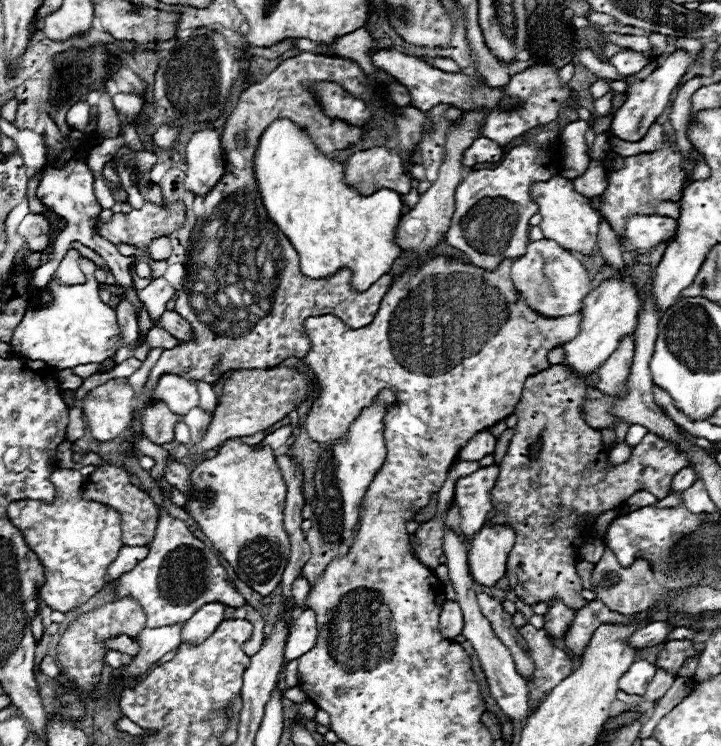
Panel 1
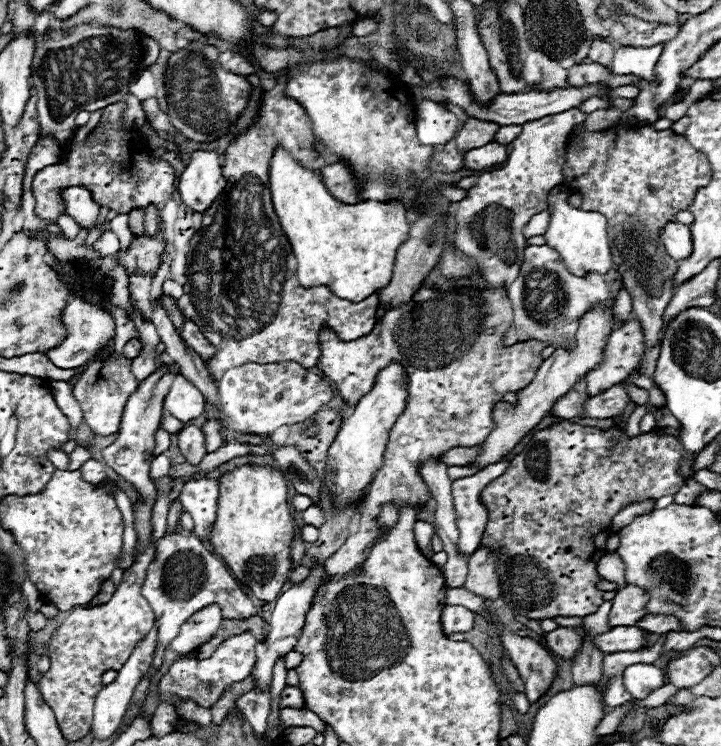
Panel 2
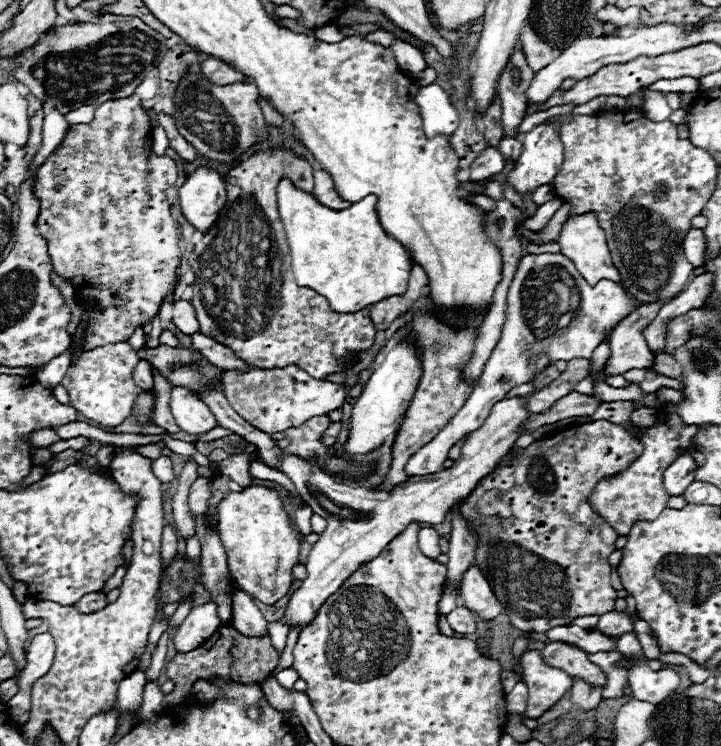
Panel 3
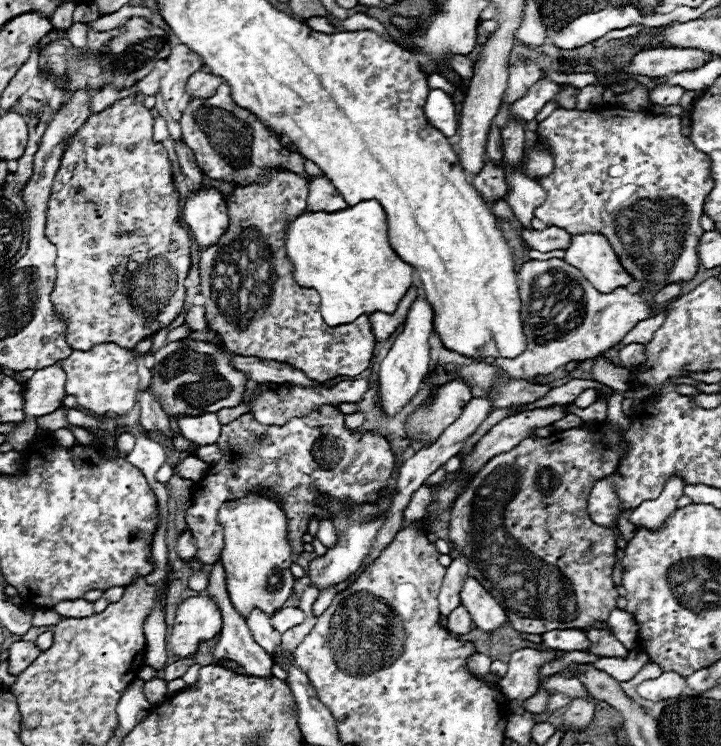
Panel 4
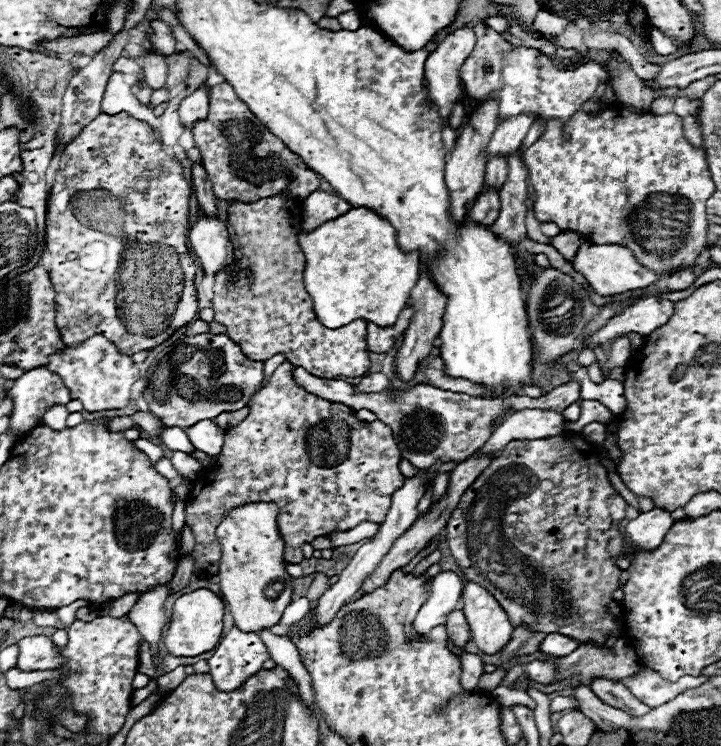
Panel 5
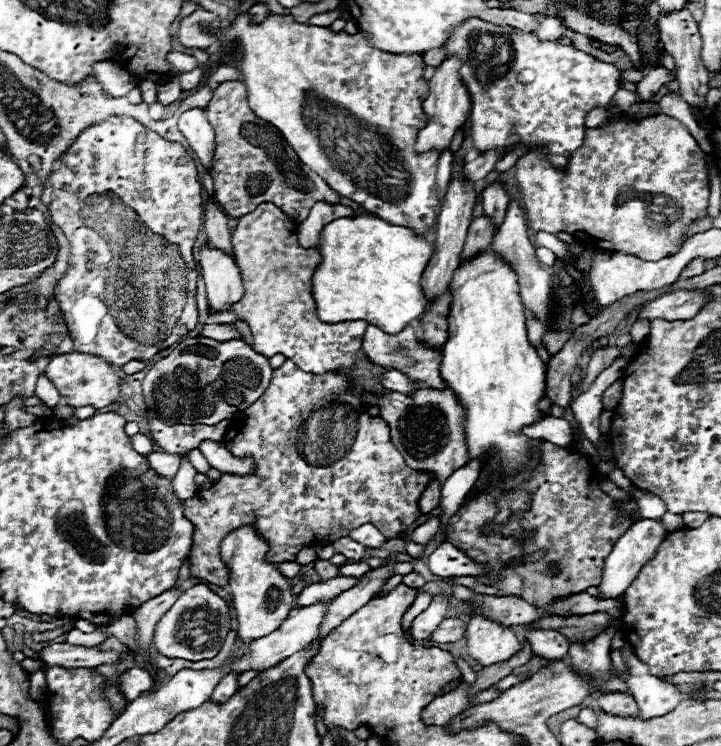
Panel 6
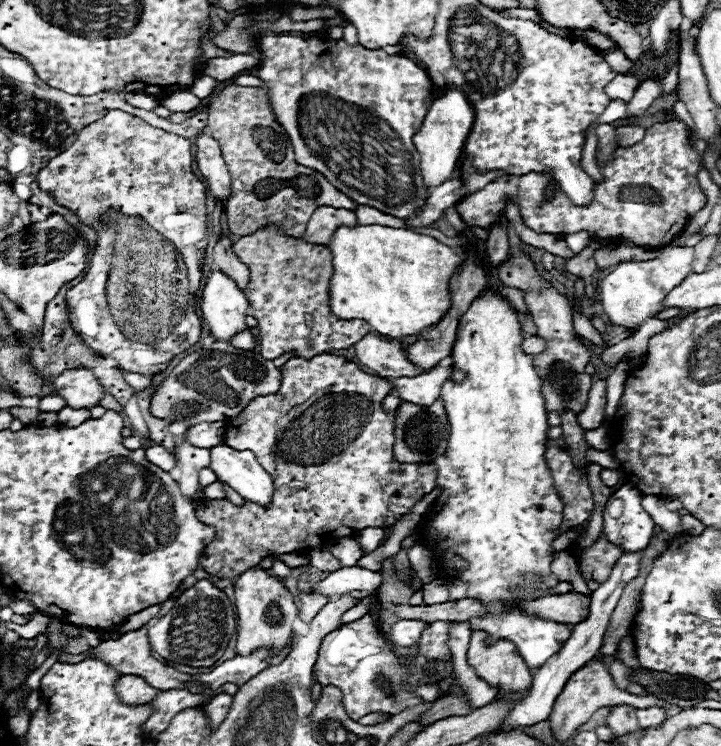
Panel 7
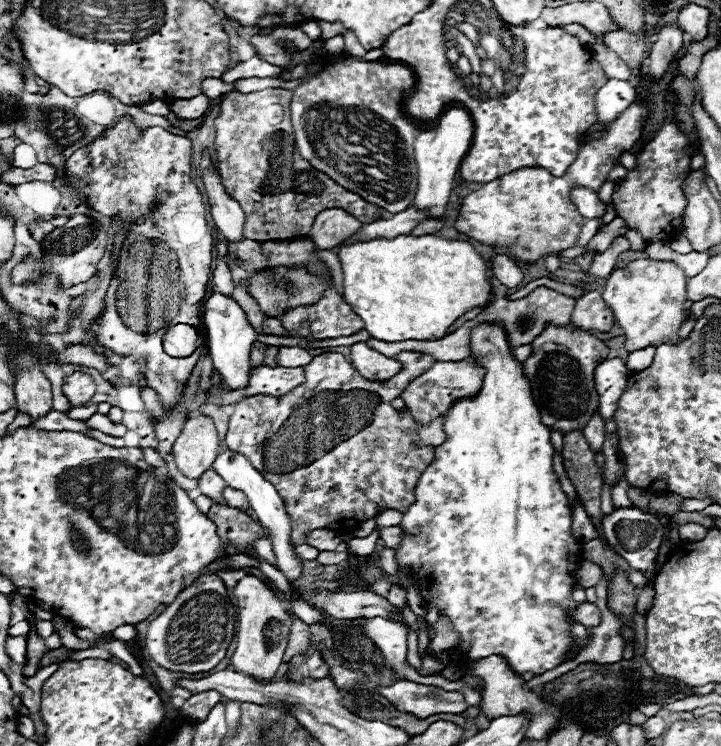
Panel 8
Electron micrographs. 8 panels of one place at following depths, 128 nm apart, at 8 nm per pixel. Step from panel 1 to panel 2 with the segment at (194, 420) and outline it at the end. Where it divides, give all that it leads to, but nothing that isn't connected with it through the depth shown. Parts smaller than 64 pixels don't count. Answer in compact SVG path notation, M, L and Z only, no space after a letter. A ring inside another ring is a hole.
M186 424L178 434L178 448L190 464L198 464L206 456L206 436L196 424Z

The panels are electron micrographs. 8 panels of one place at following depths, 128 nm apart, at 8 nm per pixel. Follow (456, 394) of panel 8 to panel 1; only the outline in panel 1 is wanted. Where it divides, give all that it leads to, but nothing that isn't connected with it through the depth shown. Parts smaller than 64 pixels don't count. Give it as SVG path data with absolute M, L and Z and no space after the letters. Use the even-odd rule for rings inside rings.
M294 368L236 370L224 380L222 396L218 398L218 406L216 406L216 416L208 426L206 436L202 438L202 442L188 448L188 454L206 454L218 448L218 444L222 444L228 438L252 436L256 432L270 428L280 418L290 414L290 410L298 406L298 402L306 400L308 394L314 394L312 388L314 388L312 380Z

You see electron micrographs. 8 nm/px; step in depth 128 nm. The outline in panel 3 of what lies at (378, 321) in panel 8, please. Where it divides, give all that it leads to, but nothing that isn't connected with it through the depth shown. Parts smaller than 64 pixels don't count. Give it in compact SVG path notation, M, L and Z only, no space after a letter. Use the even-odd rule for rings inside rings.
M282 178L278 182L278 212L292 252L292 270L294 270L296 284L304 288L312 288L318 294L322 294L330 302L332 310L356 312L380 302L382 298L404 294L410 276L410 256L408 250L390 234L386 234L386 230L382 228L376 214L374 196L366 196L360 202L354 202L350 208L332 210L320 204L314 198L314 194L296 188L290 178Z

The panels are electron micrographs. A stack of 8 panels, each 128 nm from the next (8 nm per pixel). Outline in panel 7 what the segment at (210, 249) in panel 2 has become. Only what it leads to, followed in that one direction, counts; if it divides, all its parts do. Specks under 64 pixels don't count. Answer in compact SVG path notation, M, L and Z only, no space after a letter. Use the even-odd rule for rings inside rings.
M270 224L266 228L258 228L254 234L248 234L248 236L242 236L240 240L236 240L234 252L250 270L250 282L248 282L244 294L250 304L250 314L258 320L260 354L266 360L274 360L288 352L294 352L298 358L310 360L318 354L328 354L332 350L350 348L372 330L368 322L340 320L330 312L328 282L332 276L332 254L326 246L308 244L294 236L284 236L278 226Z

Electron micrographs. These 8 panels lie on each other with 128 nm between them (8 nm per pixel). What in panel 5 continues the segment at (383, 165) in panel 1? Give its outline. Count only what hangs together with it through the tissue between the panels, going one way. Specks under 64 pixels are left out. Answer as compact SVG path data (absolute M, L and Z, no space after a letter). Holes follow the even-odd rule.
M314 190L302 202L302 228L314 230L318 224L338 218L340 214L348 212L352 206L342 200L338 194L330 194L324 190Z

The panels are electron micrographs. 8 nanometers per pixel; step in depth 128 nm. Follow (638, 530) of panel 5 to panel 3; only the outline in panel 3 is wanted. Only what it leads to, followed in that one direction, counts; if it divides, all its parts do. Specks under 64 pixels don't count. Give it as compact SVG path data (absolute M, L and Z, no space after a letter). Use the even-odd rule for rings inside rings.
M696 444L688 446L664 472L664 488L670 496L680 496L684 494L684 490L694 482L698 464L694 462L692 454L698 452Z

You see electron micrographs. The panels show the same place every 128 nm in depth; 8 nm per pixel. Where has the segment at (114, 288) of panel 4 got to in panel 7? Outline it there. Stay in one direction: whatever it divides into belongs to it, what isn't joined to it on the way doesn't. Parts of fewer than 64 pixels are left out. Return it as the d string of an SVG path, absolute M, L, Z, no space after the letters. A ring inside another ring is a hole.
M112 110L104 118L100 118L98 122L86 126L78 134L78 138L70 146L70 150L64 150L56 158L52 158L48 162L48 166L42 168L36 174L36 182L38 182L40 190L44 190L44 192L54 196L54 202L58 206L64 206L70 212L74 212L82 224L86 224L88 228L96 230L96 234L98 234L98 240L92 246L90 262L88 262L88 266L84 270L84 278L66 292L68 318L70 318L70 324L72 324L74 332L86 342L88 348L92 348L94 352L98 352L104 358L116 360L118 366L122 366L124 370L140 372L140 374L146 374L146 376L154 376L156 372L162 372L174 354L180 354L180 352L184 352L184 350L188 350L194 345L194 342L200 338L200 330L202 330L200 318L198 318L198 314L194 310L194 298L196 298L196 292L198 292L198 286L200 286L200 278L202 278L204 248L208 244L208 226L206 226L208 210L206 210L206 186L192 172L190 140L180 138L176 134L168 134L168 132L164 132L160 128L148 126L146 122L142 122L140 118L136 118L136 116L128 114L128 112Z

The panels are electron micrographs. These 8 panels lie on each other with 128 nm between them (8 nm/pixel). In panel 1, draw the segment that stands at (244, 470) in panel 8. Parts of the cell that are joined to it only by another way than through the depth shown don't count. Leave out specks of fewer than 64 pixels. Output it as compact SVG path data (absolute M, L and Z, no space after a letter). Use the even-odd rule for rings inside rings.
M162 374L152 390L152 398L166 402L168 408L178 414L188 414L198 406L198 390L194 382L176 374Z

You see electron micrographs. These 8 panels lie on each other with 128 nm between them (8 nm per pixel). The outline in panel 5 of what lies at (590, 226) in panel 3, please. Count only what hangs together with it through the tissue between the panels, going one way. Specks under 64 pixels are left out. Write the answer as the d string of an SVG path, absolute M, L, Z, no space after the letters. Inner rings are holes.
M582 242L578 254L572 260L572 266L576 272L580 272L586 282L594 288L594 292L598 296L614 296L614 294L622 294L626 290L636 290L636 288L646 288L650 284L654 284L660 276L656 276L654 272L646 270L644 266L640 266L634 258L634 254L618 244L592 244L592 242Z

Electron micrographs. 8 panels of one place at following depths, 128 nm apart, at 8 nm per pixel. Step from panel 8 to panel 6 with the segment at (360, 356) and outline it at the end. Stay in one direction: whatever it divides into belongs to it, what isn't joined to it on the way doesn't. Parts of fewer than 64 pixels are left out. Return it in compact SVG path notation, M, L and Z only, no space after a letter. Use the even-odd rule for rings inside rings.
M368 326L366 334L364 334L364 340L362 340L362 352L374 364L398 368L404 374L408 374L410 378L418 378L420 382L426 382L428 388L436 388L436 390L446 388L446 382L440 376L440 352L422 348L416 340L416 334L414 334L412 326L406 326L406 330L402 330L398 334L382 334L382 330L378 330L376 326Z

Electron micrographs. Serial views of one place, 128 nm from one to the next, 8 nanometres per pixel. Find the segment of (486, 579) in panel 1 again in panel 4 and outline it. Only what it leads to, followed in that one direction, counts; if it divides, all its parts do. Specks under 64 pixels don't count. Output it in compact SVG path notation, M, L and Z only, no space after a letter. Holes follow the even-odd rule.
M466 578L460 598L462 606L470 612L476 628L496 630L502 622L506 622L506 612L502 610L502 606L476 578Z

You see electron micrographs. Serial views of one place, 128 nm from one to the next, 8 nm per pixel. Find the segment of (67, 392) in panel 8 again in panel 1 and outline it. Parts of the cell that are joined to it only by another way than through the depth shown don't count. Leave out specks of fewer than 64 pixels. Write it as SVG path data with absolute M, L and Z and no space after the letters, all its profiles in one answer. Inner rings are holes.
M108 380L82 400L90 434L100 442L118 438L130 424L134 392L124 380Z

